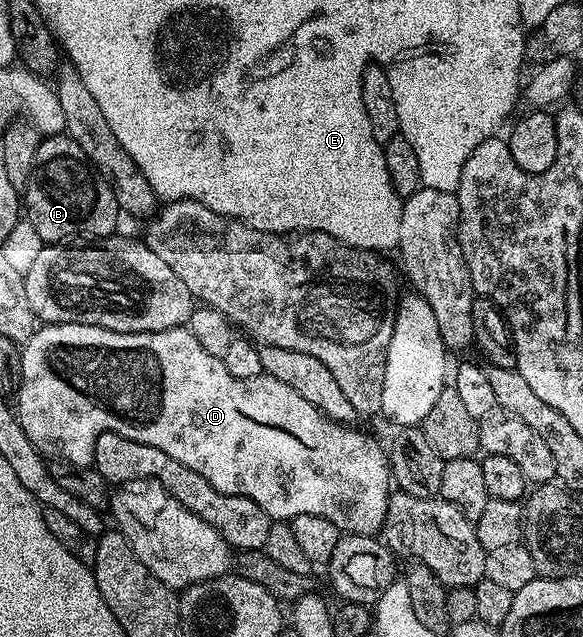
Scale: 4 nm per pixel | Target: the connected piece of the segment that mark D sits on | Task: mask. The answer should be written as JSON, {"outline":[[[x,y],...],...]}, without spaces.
{"outline":[[[51,323],[42,325],[35,330],[34,336],[26,342],[21,348],[22,352],[22,379],[18,383],[18,393],[16,396],[16,414],[20,425],[24,429],[24,433],[28,433],[28,441],[32,441],[32,445],[36,445],[36,449],[42,452],[43,456],[53,457],[54,459],[63,459],[72,465],[80,465],[81,467],[89,467],[94,462],[94,446],[96,445],[96,437],[100,437],[100,433],[111,431],[120,437],[128,437],[132,441],[140,441],[144,445],[152,445],[156,449],[160,449],[164,453],[168,453],[168,457],[172,457],[176,461],[180,461],[180,465],[188,465],[188,469],[192,469],[196,473],[200,473],[200,477],[204,477],[204,481],[208,481],[208,485],[212,485],[212,489],[220,489],[220,493],[228,493],[229,495],[243,495],[252,501],[256,501],[256,505],[260,505],[260,509],[264,509],[264,513],[270,516],[274,521],[289,521],[303,515],[304,513],[312,513],[316,517],[324,517],[328,521],[332,521],[332,525],[336,525],[339,532],[349,533],[351,535],[372,535],[377,536],[382,530],[386,514],[388,513],[388,501],[392,494],[392,476],[390,474],[390,461],[387,452],[377,441],[366,433],[360,433],[353,426],[343,425],[341,423],[333,423],[326,415],[321,415],[315,407],[308,405],[308,401],[304,401],[304,397],[300,397],[300,393],[296,393],[296,389],[292,389],[292,385],[284,385],[284,381],[276,381],[271,375],[261,374],[251,379],[237,379],[232,377],[232,373],[228,373],[228,369],[224,369],[221,359],[212,357],[212,353],[208,353],[208,349],[200,346],[200,341],[196,341],[196,337],[192,337],[192,333],[186,327],[177,327],[176,329],[164,329],[163,331],[153,331],[152,333],[116,333],[109,331],[103,327],[93,327],[92,325],[84,325],[83,323]]]}

